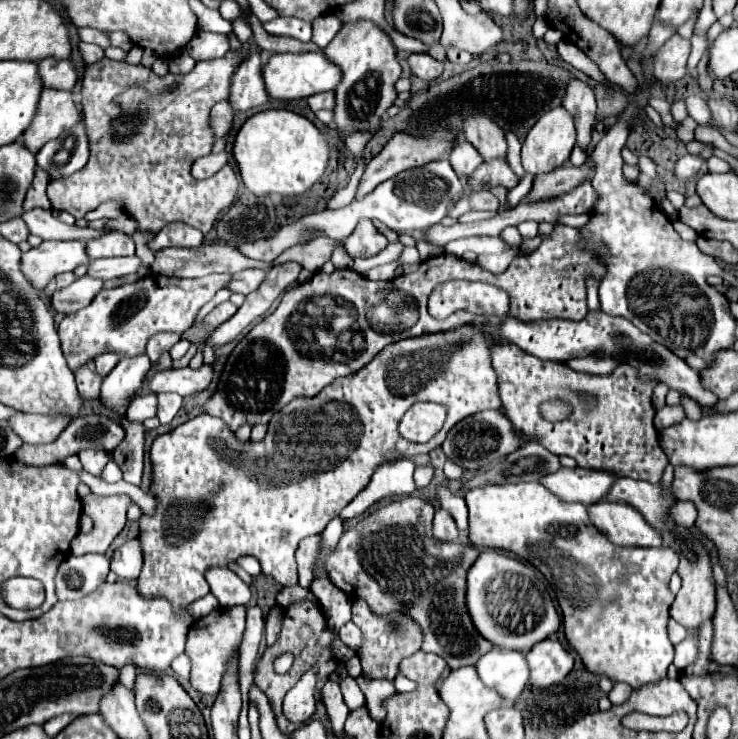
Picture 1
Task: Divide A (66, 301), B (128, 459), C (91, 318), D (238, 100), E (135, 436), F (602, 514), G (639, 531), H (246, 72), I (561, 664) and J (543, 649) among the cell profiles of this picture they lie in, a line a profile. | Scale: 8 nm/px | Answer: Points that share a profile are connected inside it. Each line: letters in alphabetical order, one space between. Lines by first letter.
A
B E
C
D H
F G
I J

